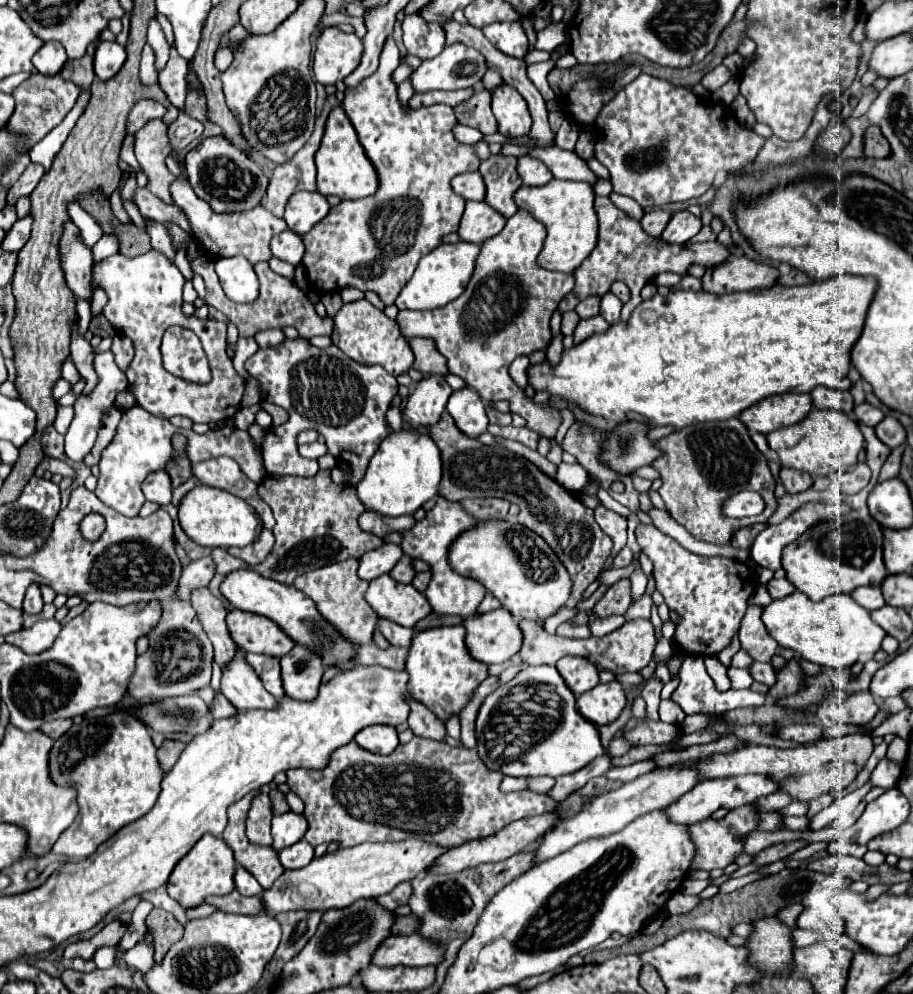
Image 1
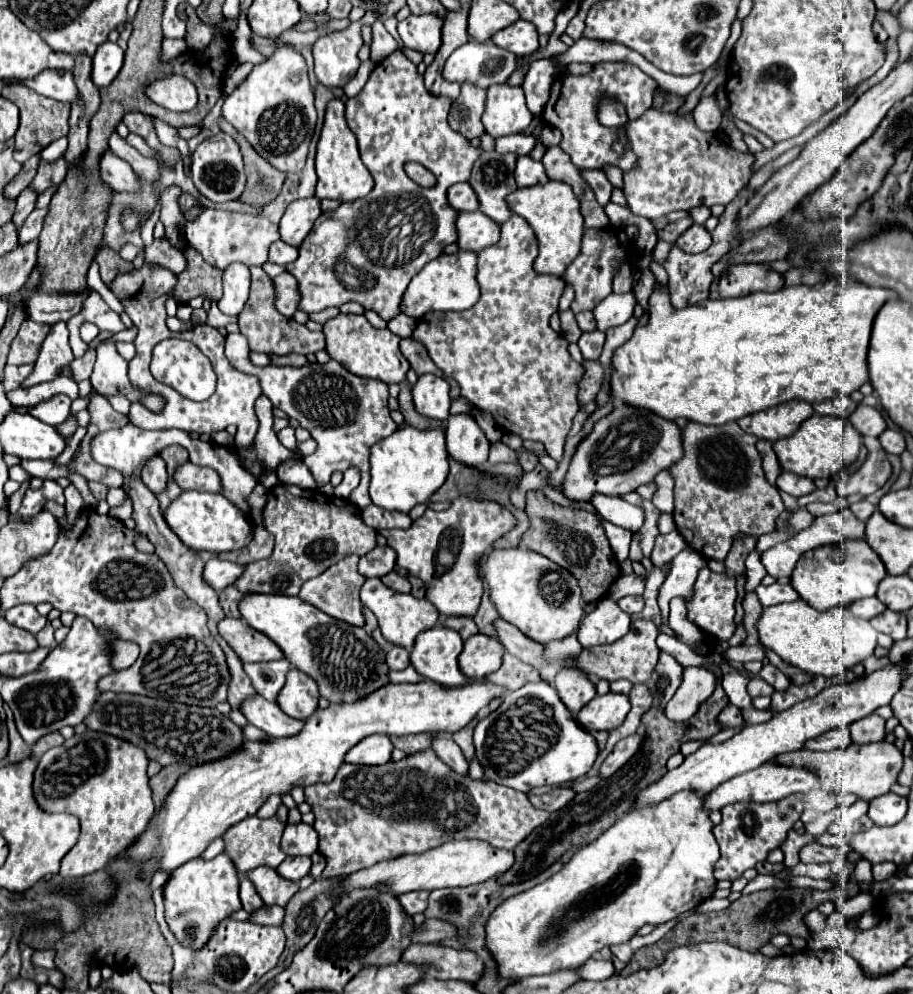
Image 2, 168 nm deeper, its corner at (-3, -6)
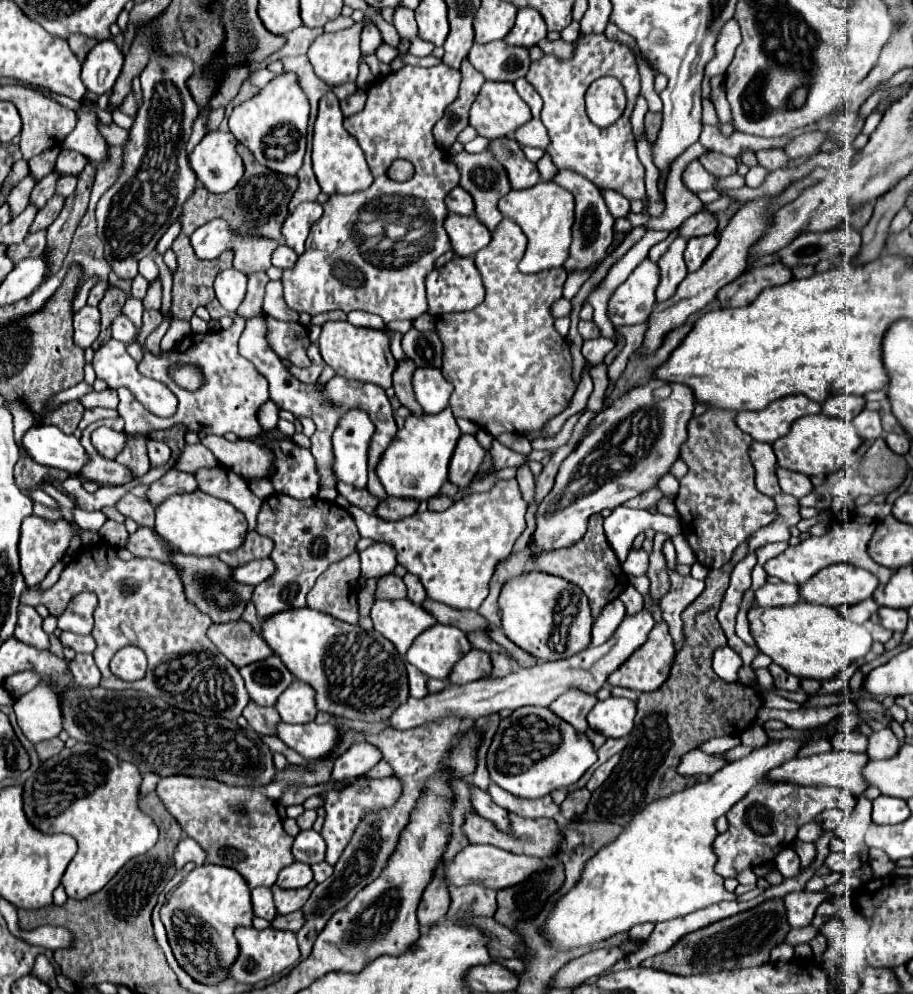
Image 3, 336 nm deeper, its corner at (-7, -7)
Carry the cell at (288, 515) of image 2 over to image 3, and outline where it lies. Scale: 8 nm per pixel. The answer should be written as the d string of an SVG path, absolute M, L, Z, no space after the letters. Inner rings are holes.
M285 494L269 496L257 518L257 532L269 536L275 542L271 560L275 562L275 572L253 590L253 604L257 608L259 620L289 608L303 608L305 596L313 588L315 580L341 558L357 552L359 532L349 516L349 512L335 502L321 498L297 500Z

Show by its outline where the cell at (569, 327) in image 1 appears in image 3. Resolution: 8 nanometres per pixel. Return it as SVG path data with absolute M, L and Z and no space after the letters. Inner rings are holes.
M565 298L557 300L557 302L553 304L553 308L551 308L551 314L553 314L553 318L569 316L569 314L571 314L571 302L569 302L569 300L565 300Z

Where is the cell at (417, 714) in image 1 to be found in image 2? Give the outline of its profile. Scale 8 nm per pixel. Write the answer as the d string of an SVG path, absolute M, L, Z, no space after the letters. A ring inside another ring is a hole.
M437 735L437 737L433 739L433 751L435 751L437 757L439 757L445 765L449 765L453 771L457 771L459 775L467 775L467 771L469 771L469 761L465 759L465 755L461 753L459 745L457 745L451 737L447 737L447 735Z

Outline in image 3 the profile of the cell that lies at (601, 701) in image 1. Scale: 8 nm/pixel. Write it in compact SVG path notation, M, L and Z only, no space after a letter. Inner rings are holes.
M607 698L597 702L587 714L587 722L593 730L607 738L621 738L631 732L635 718L635 702L627 698Z

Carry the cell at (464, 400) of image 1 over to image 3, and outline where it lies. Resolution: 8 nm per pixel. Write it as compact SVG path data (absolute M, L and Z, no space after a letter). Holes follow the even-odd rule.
M463 434L455 446L453 460L449 464L449 474L451 474L449 480L459 488L465 488L479 472L485 456L487 456L487 450L479 444L477 436Z

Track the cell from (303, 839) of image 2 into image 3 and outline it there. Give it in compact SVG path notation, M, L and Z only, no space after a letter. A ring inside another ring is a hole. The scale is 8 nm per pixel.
M301 830L293 842L293 856L305 864L317 864L325 860L325 840L315 830Z

